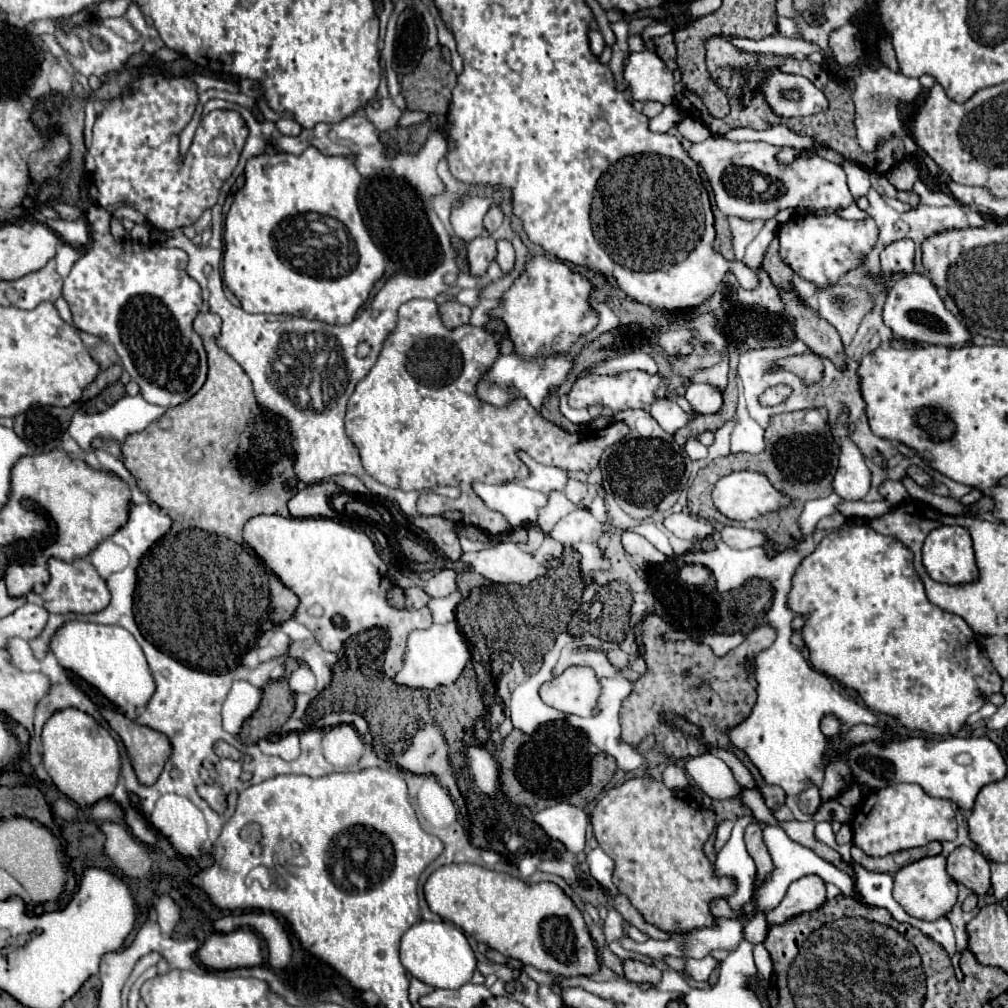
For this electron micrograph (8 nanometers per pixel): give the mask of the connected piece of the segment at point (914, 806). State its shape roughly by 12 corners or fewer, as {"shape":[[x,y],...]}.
{"shape":[[896,783],[860,805],[870,857],[956,839],[956,809]]}

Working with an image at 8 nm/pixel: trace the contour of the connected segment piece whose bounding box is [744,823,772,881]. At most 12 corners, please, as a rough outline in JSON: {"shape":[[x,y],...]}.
{"shape":[[752,823],[744,839],[758,867],[758,881],[770,869],[770,853],[762,841],[762,829]]}

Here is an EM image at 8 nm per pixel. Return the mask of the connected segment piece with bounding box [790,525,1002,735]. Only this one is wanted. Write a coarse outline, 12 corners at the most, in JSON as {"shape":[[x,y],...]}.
{"shape":[[830,531],[794,575],[812,667],[956,735],[1000,675],[910,549]]}

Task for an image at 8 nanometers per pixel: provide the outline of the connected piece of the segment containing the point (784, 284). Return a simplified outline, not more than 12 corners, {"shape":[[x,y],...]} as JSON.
{"shape":[[778,237],[762,267],[776,289],[796,291],[792,269],[778,261]]}

